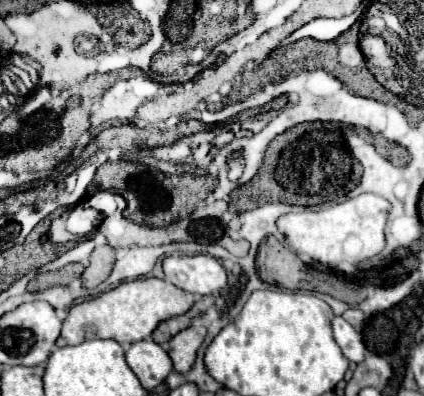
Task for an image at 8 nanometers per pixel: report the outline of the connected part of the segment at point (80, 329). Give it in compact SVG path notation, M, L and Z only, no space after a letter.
M139 278L139 280L123 282L117 288L99 294L97 298L71 306L67 318L63 320L57 346L81 344L91 338L111 338L111 340L117 340L119 344L139 342L149 338L153 330L159 326L159 322L185 314L193 306L193 302L195 302L193 294L173 286L167 280Z

